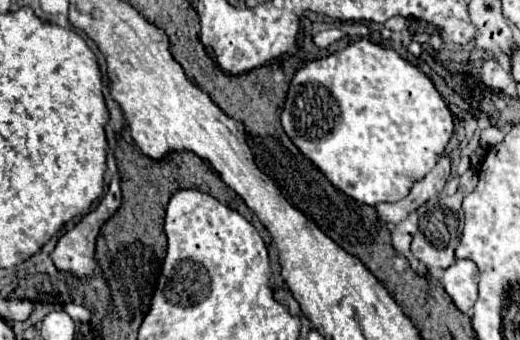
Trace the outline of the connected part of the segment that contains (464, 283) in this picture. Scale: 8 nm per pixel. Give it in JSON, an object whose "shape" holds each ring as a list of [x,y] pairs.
{"shape":[[[462,259],[462,261],[456,261],[454,265],[450,265],[440,279],[444,291],[448,293],[448,297],[454,301],[454,305],[462,313],[468,313],[476,303],[478,277],[480,277],[480,271],[478,271],[476,263]]]}

